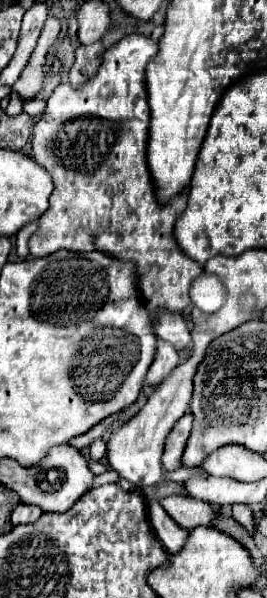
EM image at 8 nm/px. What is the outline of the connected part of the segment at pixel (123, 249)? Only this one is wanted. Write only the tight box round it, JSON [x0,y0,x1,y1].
[29,35,203,311]

